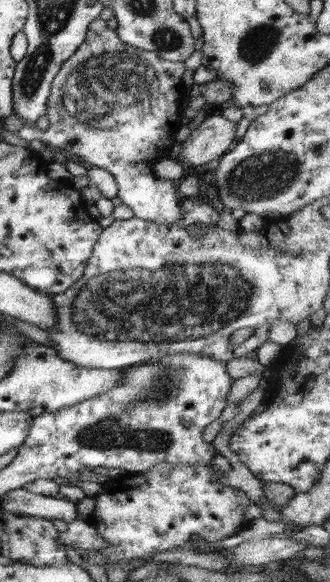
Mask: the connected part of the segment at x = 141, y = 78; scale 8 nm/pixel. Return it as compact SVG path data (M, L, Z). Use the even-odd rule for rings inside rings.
M100 18L92 21L84 43L52 80L50 97L46 103L50 127L47 131L25 127L17 135L28 142L42 141L46 146L61 150L68 156L78 155L87 167L106 169L116 180L119 189L117 197L133 211L134 216L160 225L172 225L182 217L181 203L176 195L178 182L158 177L154 173L154 164L160 159L156 153L162 140L169 136L174 139L182 126L181 95L184 88L181 79L186 67L184 62L165 61L156 53L127 45L119 38L115 31L108 29L106 21Z

